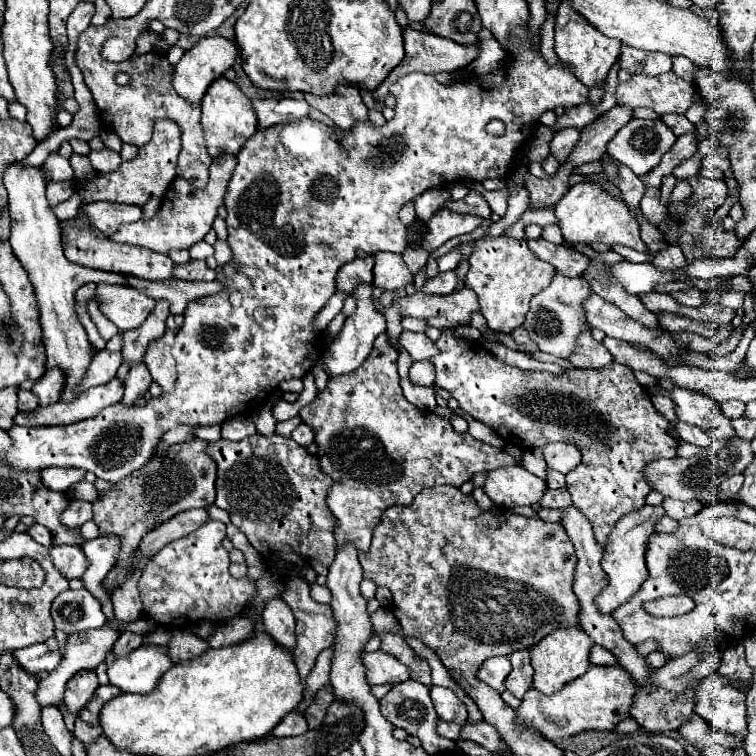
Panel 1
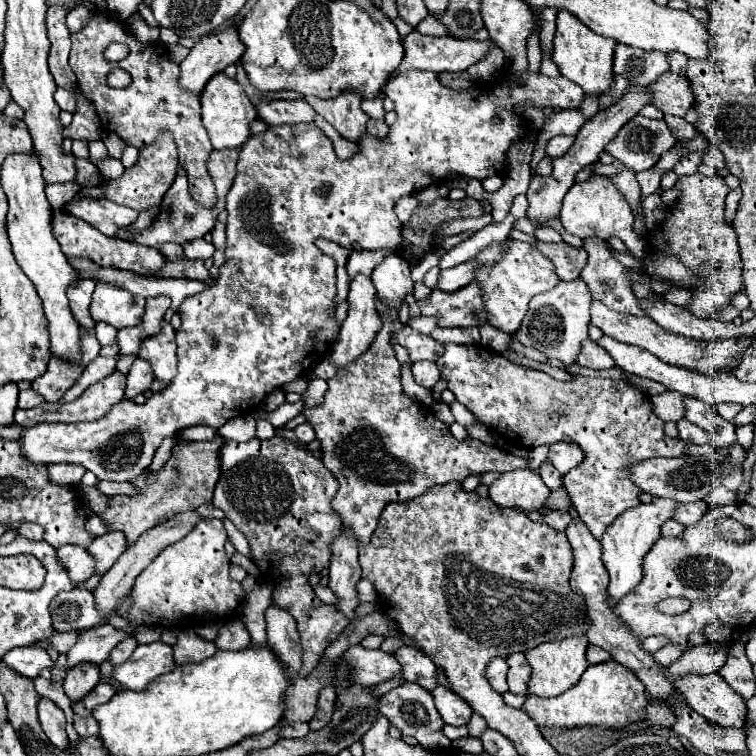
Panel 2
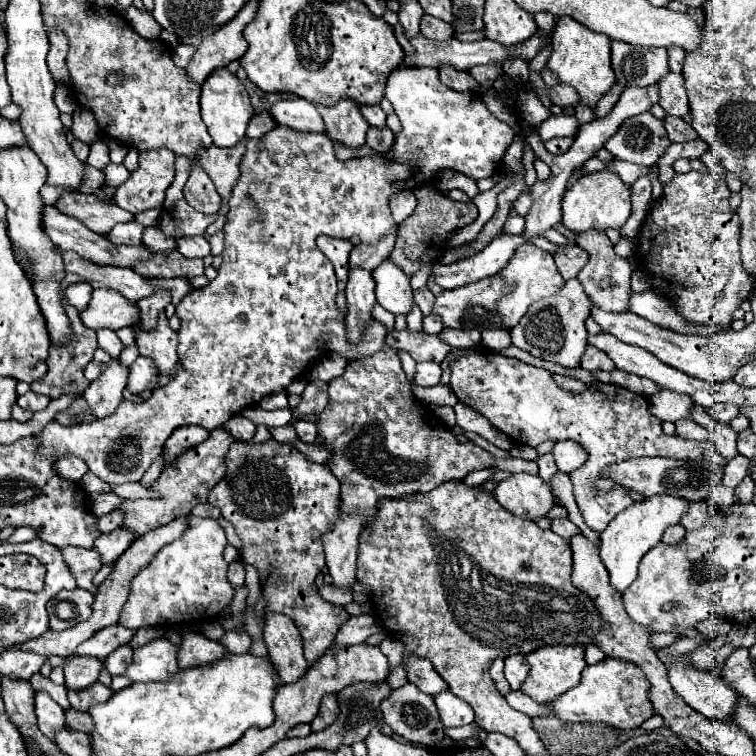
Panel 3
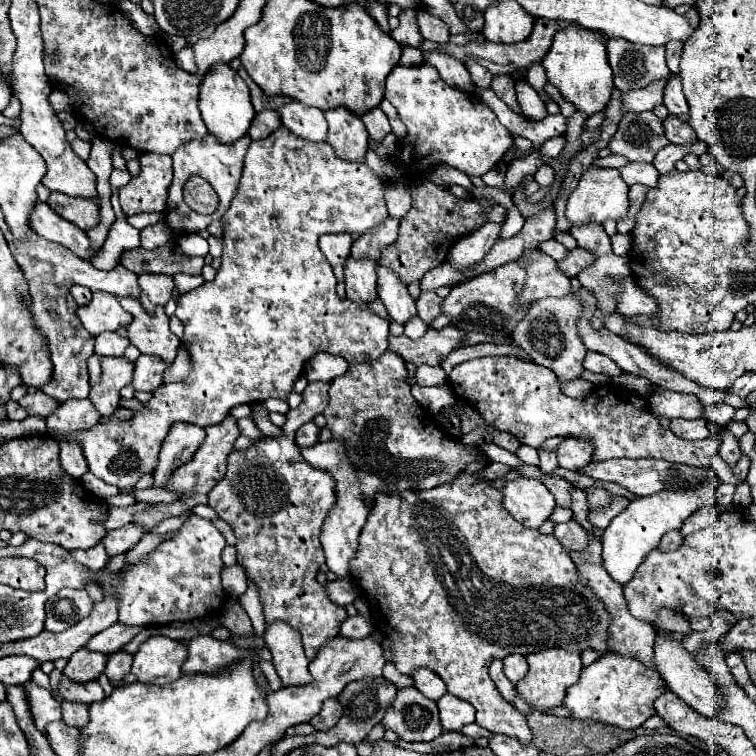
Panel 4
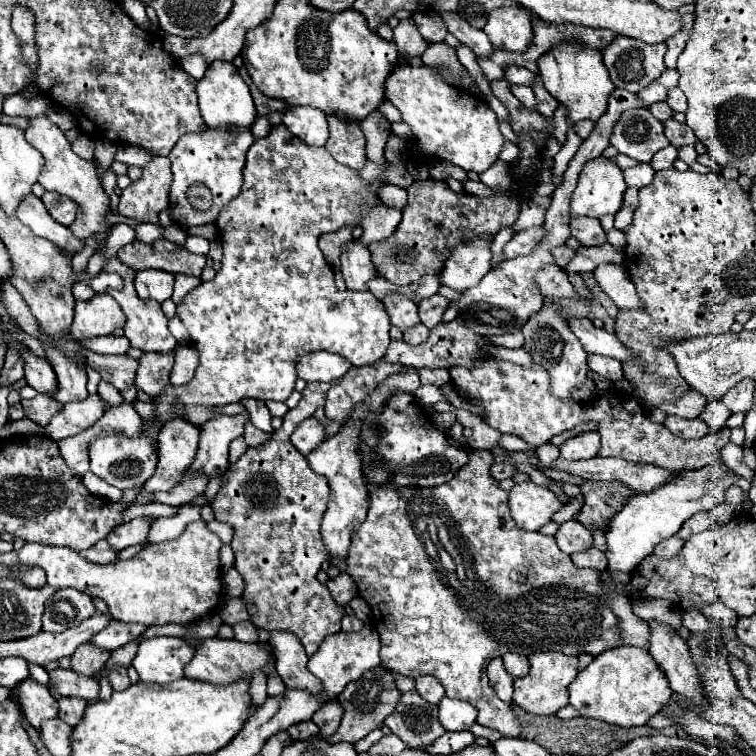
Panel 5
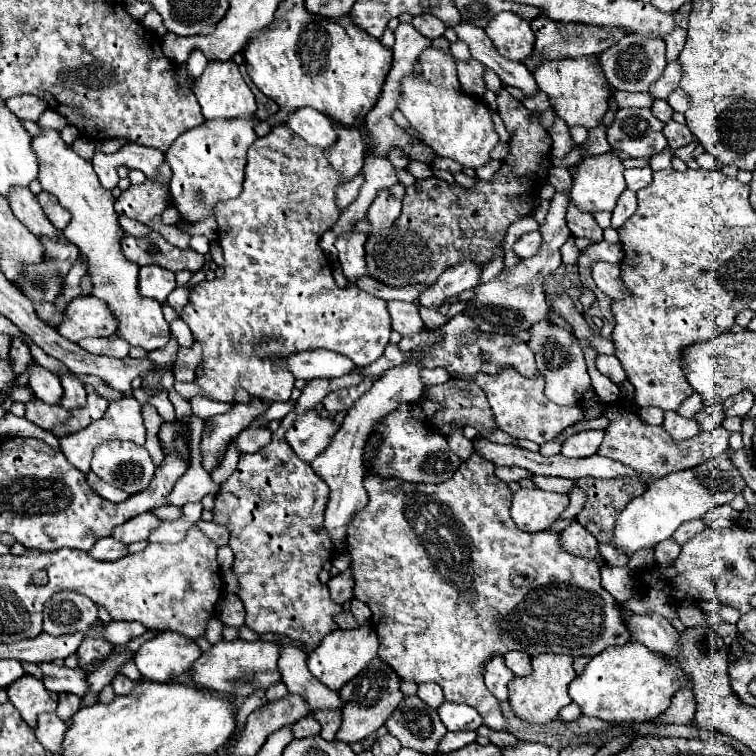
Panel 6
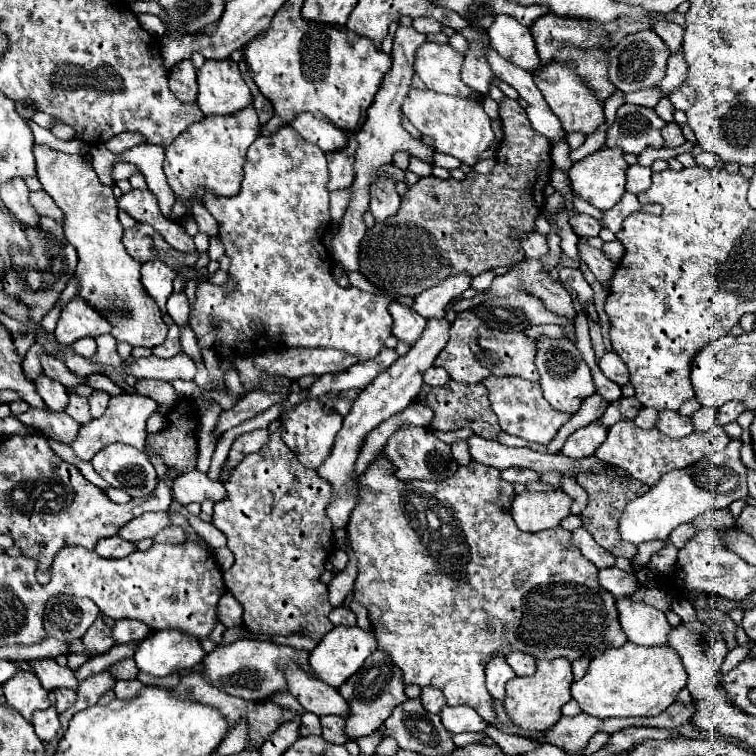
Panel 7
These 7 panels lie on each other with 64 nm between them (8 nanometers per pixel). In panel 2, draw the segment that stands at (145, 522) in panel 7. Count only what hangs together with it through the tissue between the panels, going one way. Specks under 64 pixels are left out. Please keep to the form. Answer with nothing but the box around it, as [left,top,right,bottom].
[86,532,126,574]

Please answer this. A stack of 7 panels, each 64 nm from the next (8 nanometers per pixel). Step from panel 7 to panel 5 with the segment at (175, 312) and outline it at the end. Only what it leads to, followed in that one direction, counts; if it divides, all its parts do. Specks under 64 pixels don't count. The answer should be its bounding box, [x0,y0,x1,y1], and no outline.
[172,274,202,304]

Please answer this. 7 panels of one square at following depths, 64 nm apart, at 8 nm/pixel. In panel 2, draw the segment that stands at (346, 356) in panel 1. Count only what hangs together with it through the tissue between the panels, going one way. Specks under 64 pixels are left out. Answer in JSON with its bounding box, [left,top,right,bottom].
[330,276,384,370]

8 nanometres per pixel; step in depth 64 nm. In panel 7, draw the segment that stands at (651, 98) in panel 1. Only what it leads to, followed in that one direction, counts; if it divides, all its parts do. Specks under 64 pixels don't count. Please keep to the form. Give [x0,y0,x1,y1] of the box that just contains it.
[668,84,694,110]

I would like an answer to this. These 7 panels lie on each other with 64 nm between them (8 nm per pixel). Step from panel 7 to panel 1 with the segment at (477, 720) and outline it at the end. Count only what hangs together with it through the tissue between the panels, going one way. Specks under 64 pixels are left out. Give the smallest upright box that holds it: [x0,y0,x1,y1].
[430,686,468,722]

